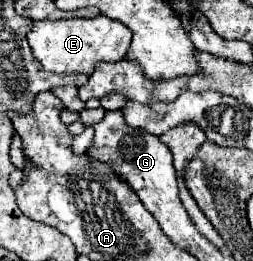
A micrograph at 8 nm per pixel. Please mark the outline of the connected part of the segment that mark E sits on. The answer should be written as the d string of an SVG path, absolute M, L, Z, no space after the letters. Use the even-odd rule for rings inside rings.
M107 16L97 18L71 18L71 20L41 20L35 22L33 28L27 34L27 42L31 46L31 52L35 60L41 62L41 66L47 72L55 74L71 74L71 72L83 72L91 74L97 62L119 62L125 58L125 52L131 46L131 30Z

